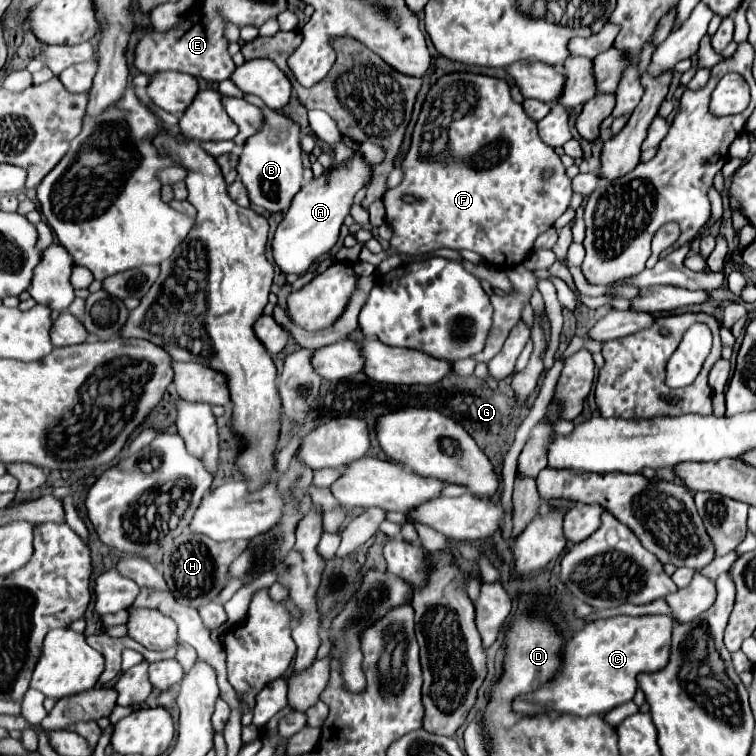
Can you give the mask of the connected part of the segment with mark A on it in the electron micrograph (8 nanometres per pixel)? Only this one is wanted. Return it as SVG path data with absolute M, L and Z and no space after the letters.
M356 151L344 163L330 167L320 177L312 177L312 181L308 181L296 193L272 241L274 261L282 273L306 273L324 253L336 245L342 221L346 215L350 215L354 195L372 179L372 167L374 165Z

